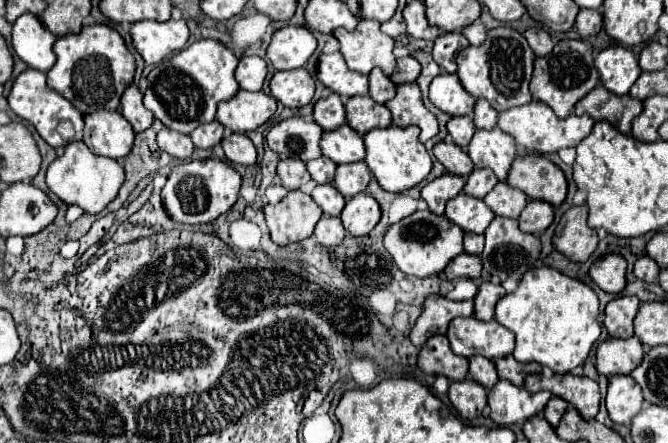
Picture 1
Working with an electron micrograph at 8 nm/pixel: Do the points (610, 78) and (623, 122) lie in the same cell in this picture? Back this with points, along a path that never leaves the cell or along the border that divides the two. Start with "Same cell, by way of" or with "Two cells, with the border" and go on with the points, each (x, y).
Two cells, with the border (599, 84), (602, 84), (608, 91), (611, 91), (611, 94), (619, 95), (620, 97), (629, 94)

